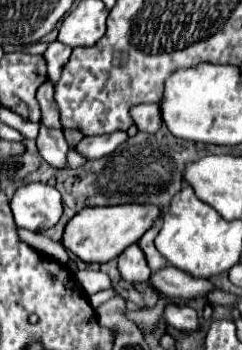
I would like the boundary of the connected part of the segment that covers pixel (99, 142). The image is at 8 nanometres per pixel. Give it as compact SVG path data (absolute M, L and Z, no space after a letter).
M113 132L113 134L103 134L103 136L85 136L75 146L75 152L85 156L87 160L95 160L95 158L103 158L103 156L111 154L125 140L127 140L127 132Z

